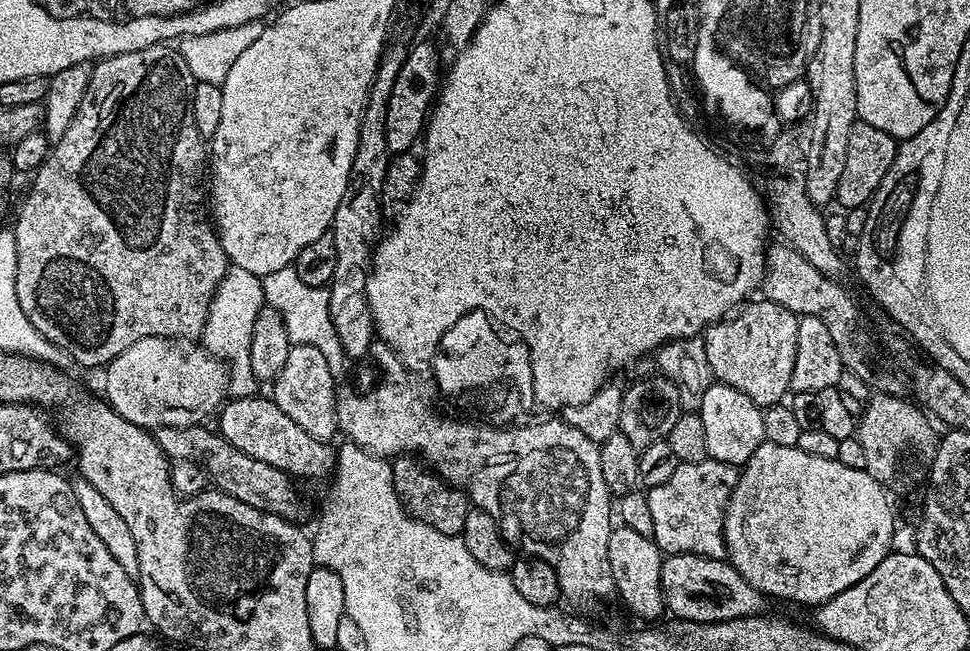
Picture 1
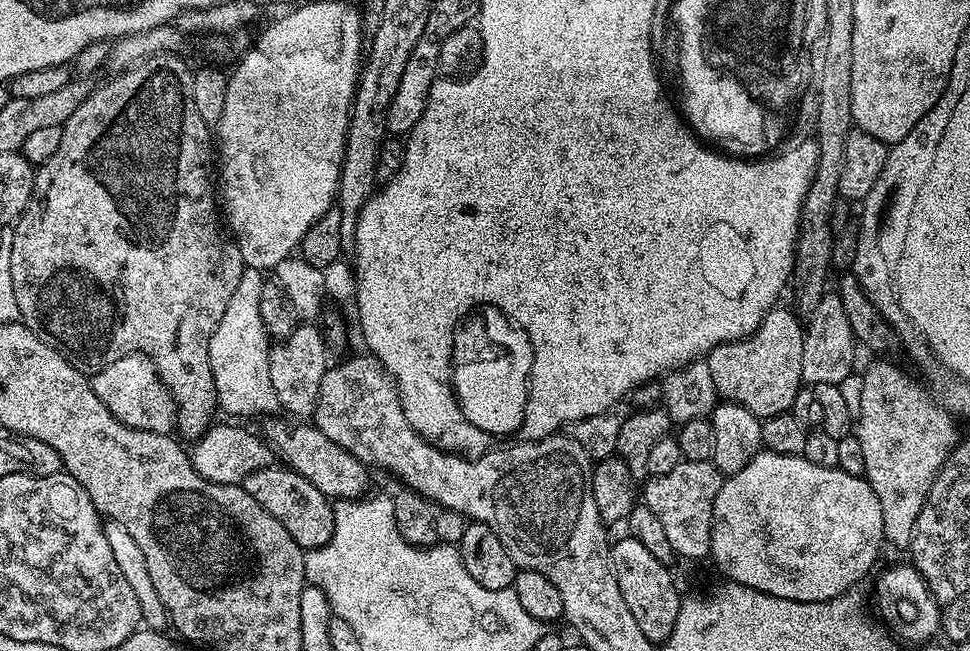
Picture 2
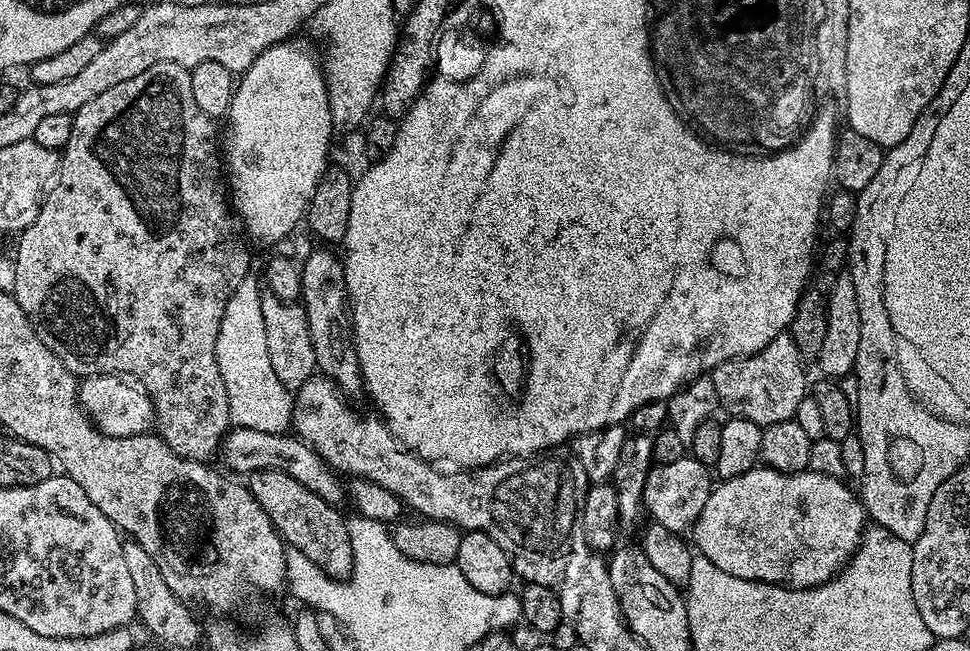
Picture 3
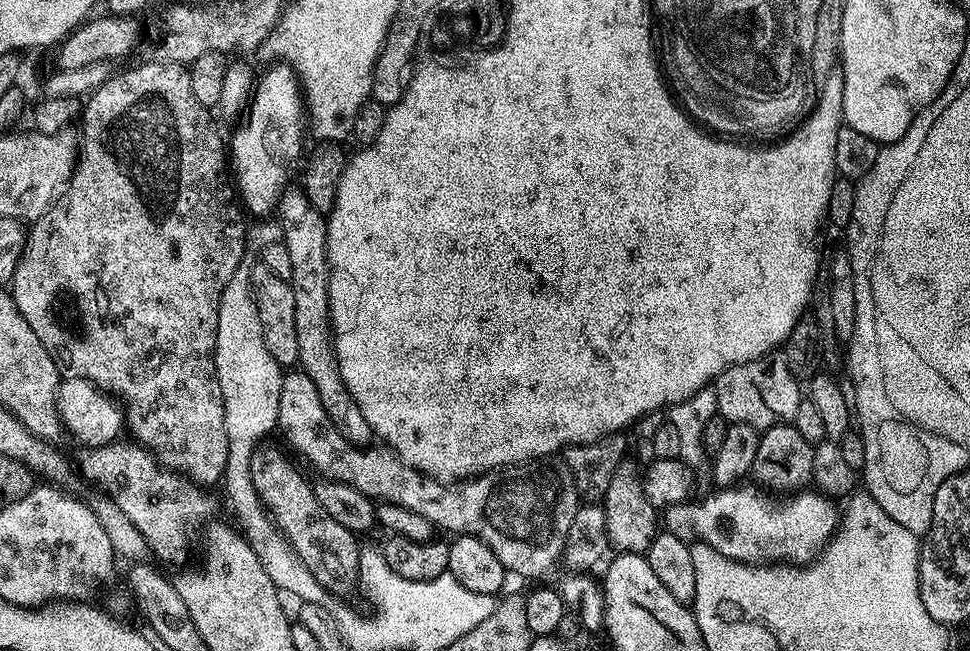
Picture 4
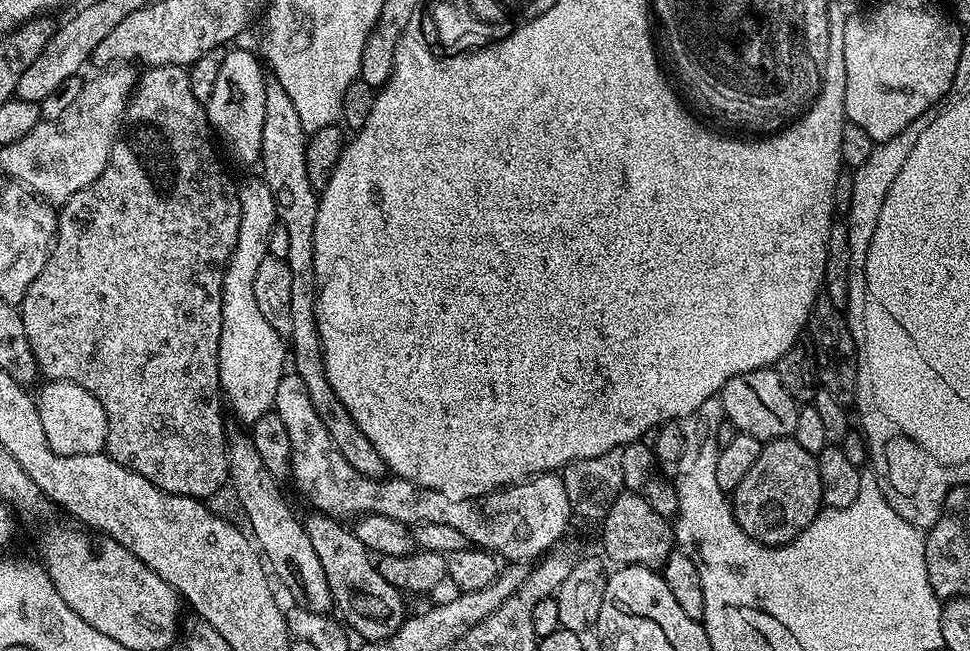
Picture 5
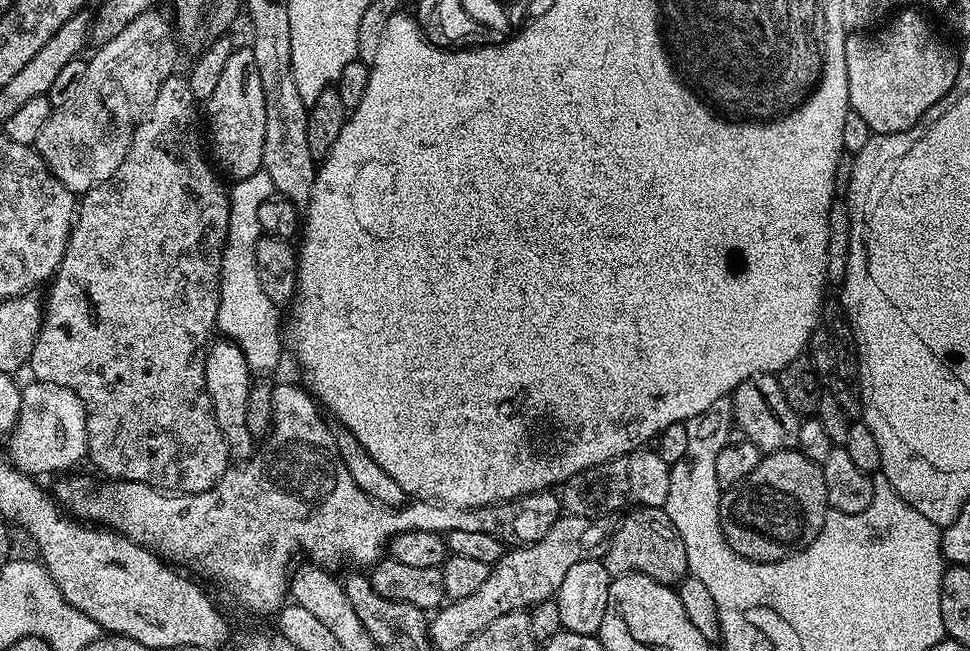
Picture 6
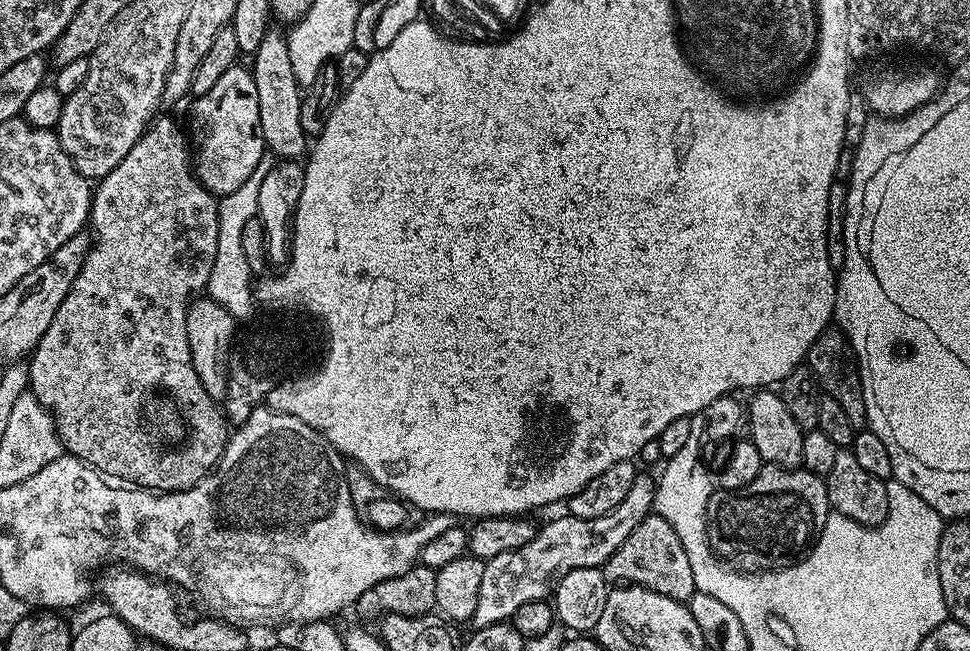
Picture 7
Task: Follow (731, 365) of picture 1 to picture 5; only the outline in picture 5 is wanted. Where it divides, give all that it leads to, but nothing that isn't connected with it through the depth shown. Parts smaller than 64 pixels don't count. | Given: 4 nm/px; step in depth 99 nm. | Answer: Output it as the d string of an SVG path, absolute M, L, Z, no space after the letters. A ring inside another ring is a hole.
M775 367L738 374L726 382L718 395L724 407L724 419L734 422L737 432L745 432L762 442L791 437L794 422L798 422L798 401L782 386Z

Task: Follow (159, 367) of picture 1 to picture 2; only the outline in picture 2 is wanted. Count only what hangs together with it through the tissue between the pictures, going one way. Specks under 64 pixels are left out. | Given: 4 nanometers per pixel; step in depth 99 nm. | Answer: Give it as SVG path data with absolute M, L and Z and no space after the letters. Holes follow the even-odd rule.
M131 352L129 356L118 358L99 369L91 377L91 382L94 394L102 398L102 406L106 406L106 410L110 410L118 422L158 434L169 434L176 428L176 404L147 356Z

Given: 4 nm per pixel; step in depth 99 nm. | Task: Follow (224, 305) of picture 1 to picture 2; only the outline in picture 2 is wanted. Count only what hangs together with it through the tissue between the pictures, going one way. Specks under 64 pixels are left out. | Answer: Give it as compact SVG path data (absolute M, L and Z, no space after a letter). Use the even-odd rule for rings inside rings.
M245 267L242 278L238 282L238 286L234 289L234 294L230 297L230 303L226 305L226 314L222 314L222 322L218 322L218 330L214 330L214 334L208 339L208 353L210 354L210 370L214 374L214 386L216 387L216 403L221 413L225 412L225 417L240 418L236 416L260 416L259 418L268 418L273 414L281 411L280 403L278 402L278 394L274 390L274 386L270 382L270 358L268 353L270 351L270 337L264 323L262 322L261 299L262 286L264 285L266 276L261 269Z

